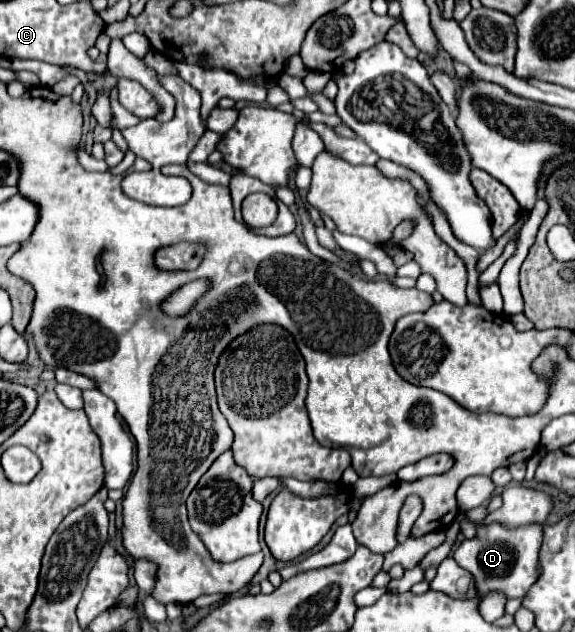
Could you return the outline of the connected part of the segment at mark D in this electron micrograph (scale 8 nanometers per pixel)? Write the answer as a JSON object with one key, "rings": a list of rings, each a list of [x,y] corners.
{"rings":[[[494,522],[492,526],[480,526],[474,538],[462,540],[454,552],[454,560],[472,572],[476,588],[480,594],[488,590],[502,590],[508,598],[526,596],[528,588],[536,582],[538,550],[542,546],[542,524],[526,524],[518,528],[508,528]]]}

